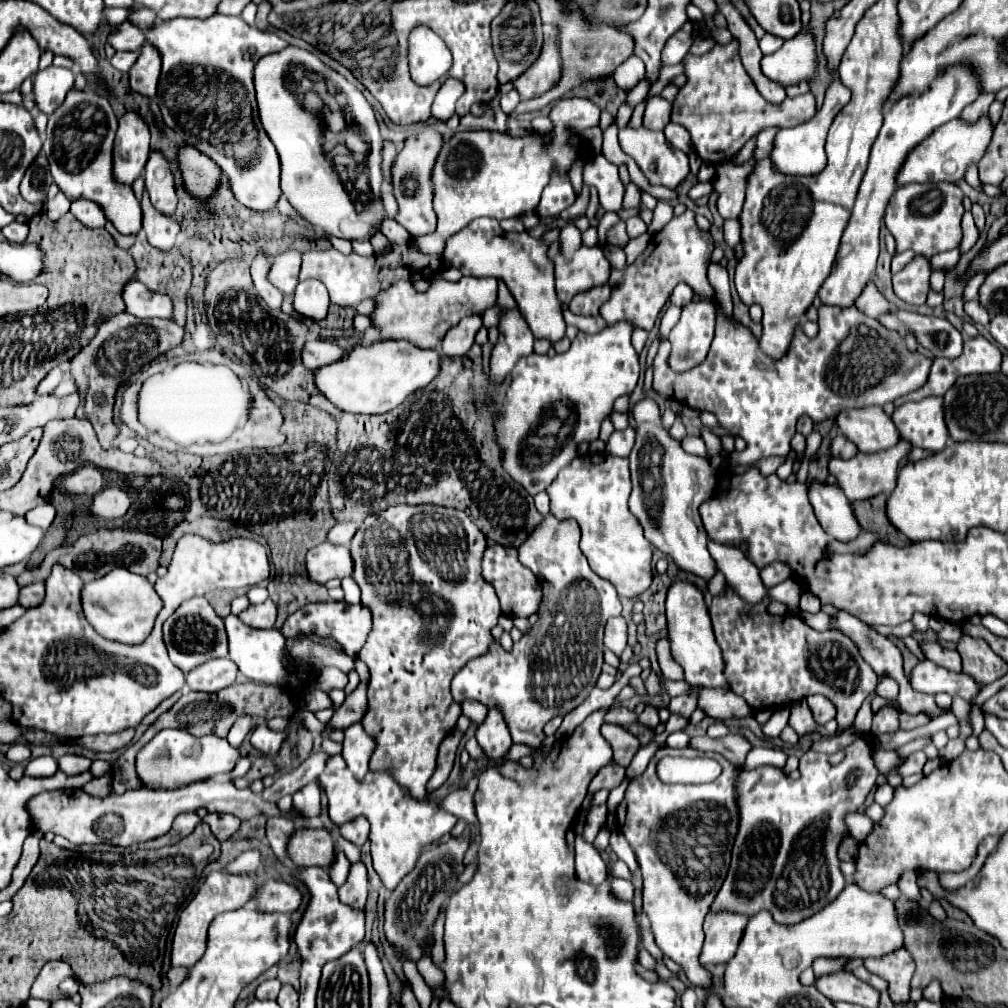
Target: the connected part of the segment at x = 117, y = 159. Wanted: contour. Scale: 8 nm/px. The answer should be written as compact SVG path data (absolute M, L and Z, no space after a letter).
M130 110L120 118L114 142L114 176L118 182L132 184L144 170L150 154L150 128L144 118Z

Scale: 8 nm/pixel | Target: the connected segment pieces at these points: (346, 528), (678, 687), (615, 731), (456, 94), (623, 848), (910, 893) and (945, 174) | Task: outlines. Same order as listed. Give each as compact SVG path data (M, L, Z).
M340 522L328 532L328 540L334 544L350 544L358 530L356 522Z
M664 678L664 690L668 692L670 698L674 698L674 696L680 696L680 694L690 694L692 692L692 686L688 686L688 682L684 682L684 680L672 682L672 680Z
M602 724L600 728L602 736L608 740L608 744L614 750L614 760L620 766L628 766L632 756L638 752L640 742L636 736L632 736L626 728L618 726L618 724Z
M448 76L446 82L442 84L436 100L434 100L434 112L432 112L434 118L446 122L454 114L454 104L460 98L462 90L464 90L464 84L460 80Z
M612 830L612 836L610 836L610 848L614 850L614 854L616 854L620 860L624 860L624 862L628 864L630 872L634 872L634 870L638 868L636 856L634 856L634 852L632 852L628 840L626 840L620 832L616 832L616 830Z
M906 871L900 877L897 886L899 887L902 896L910 901L918 904L921 903L920 888L917 885L918 873L915 871Z
M982 114L978 120L968 122L964 118L954 118L952 122L946 122L940 126L934 134L930 134L922 144L918 144L908 160L904 162L900 174L898 174L898 184L904 182L958 182L964 180L966 168L970 164L978 164L980 158L986 154L990 142L992 142L994 126L988 114Z

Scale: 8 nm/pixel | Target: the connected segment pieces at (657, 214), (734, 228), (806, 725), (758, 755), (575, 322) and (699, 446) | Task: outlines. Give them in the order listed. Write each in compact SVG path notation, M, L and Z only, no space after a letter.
M658 200L656 208L654 208L654 216L652 216L652 224L648 226L650 234L656 234L658 230L662 230L670 220L672 220L672 204L664 204L664 200Z
M724 220L724 240L728 248L736 248L740 244L740 222L738 220Z
M806 700L794 702L794 704L790 706L790 720L788 720L788 724L790 724L800 736L812 734L812 732L822 732L824 736L832 736L832 734L836 732L834 722L832 722L832 724L826 724L826 726L818 726L818 724L814 722L812 712L810 712Z
M752 748L748 752L744 768L746 770L754 770L758 766L776 766L776 768L782 768L786 764L786 758L788 756L782 750L776 750L776 748Z
M564 308L562 314L564 314L566 324L572 324L572 326L580 328L586 334L594 334L594 332L602 330L602 318L600 316L576 316L568 308Z
M687 435L681 442L681 446L687 453L706 458L706 445L702 438L699 436Z

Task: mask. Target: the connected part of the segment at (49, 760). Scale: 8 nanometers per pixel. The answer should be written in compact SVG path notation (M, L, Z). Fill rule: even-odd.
M40 756L28 762L26 776L52 776L58 770L58 762L52 756Z

